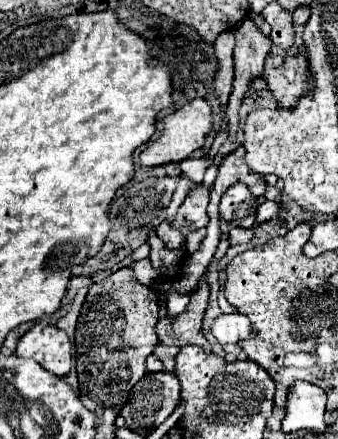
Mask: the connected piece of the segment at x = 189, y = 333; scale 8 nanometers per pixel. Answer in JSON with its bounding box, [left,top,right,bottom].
[156,281,210,353]

